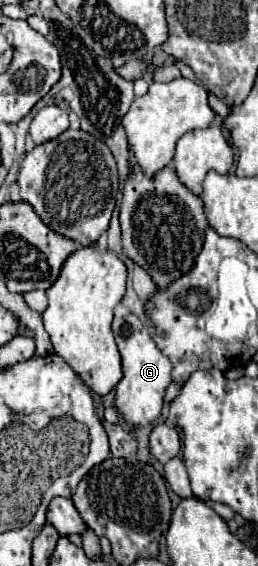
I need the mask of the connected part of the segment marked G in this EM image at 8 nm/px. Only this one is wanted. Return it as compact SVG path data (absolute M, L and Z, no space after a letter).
M127 314L125 318L115 318L113 334L123 360L123 380L115 388L115 406L123 416L123 420L127 420L131 426L147 426L153 420L157 420L157 416L161 414L163 396L167 386L171 384L171 362L157 348L145 324L135 314Z

